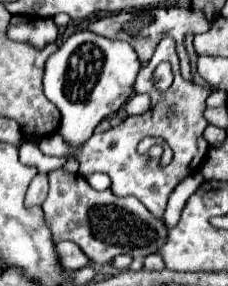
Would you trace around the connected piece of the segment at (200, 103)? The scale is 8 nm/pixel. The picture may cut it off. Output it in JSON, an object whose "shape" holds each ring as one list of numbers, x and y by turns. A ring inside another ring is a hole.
{"shape":[[168,36,160,44,162,44,162,48,156,48,152,60,148,62,150,70,148,70,148,66,144,66,136,78,136,92,148,94,152,98,152,110,148,114,128,116,120,126,110,128,110,130,100,132,100,134,92,134,92,138,88,138,78,150,68,148,68,142,64,142,64,138,60,134,54,134,54,136,44,138,40,142,40,150,46,156,72,154,80,162,80,174,84,178,94,174,94,172,108,174,112,180,112,192,116,196,136,196,150,210,150,214,156,218,164,216,166,202,168,202,168,196,172,194,172,190,186,176,194,174,200,168,202,160,206,158,208,142,204,140,202,132,208,126,208,122,204,118,204,110,206,110,206,98,210,96,210,90,204,90,204,88,200,88,200,85,182,78,178,54,176,54,176,42],[162,60,168,60,172,64,174,82,168,90,158,92,158,88,152,86,152,82,154,82,152,74],[176,82,180,82,182,86,178,86],[146,136,158,136,158,138,164,138,168,142,168,146,174,152,174,158,168,166,158,166,158,162,146,164,146,158,136,152,138,142]]}

